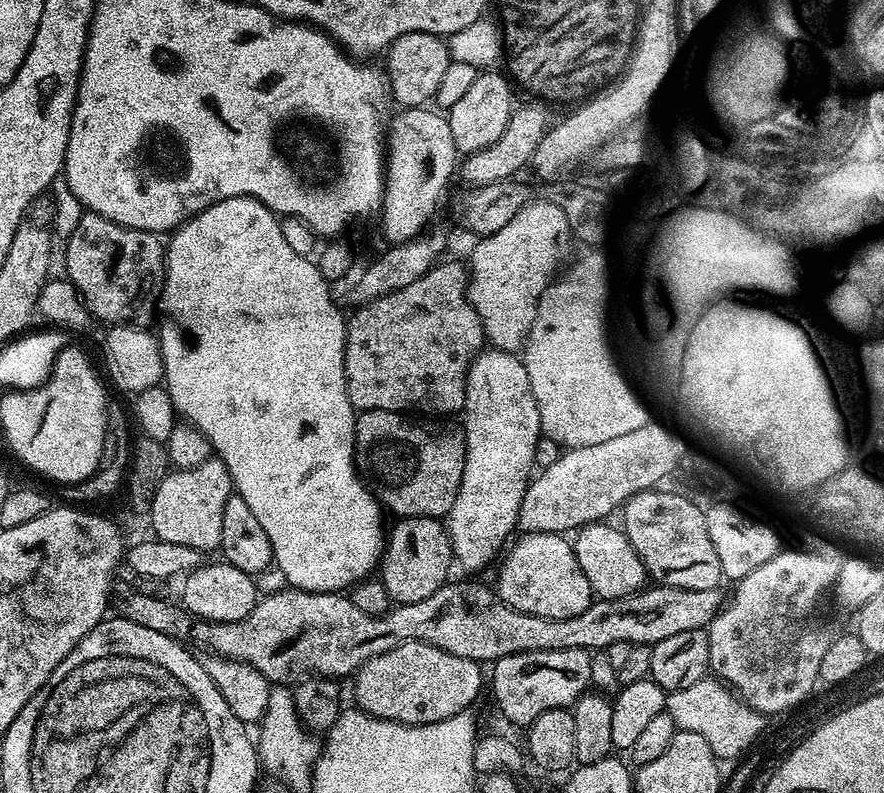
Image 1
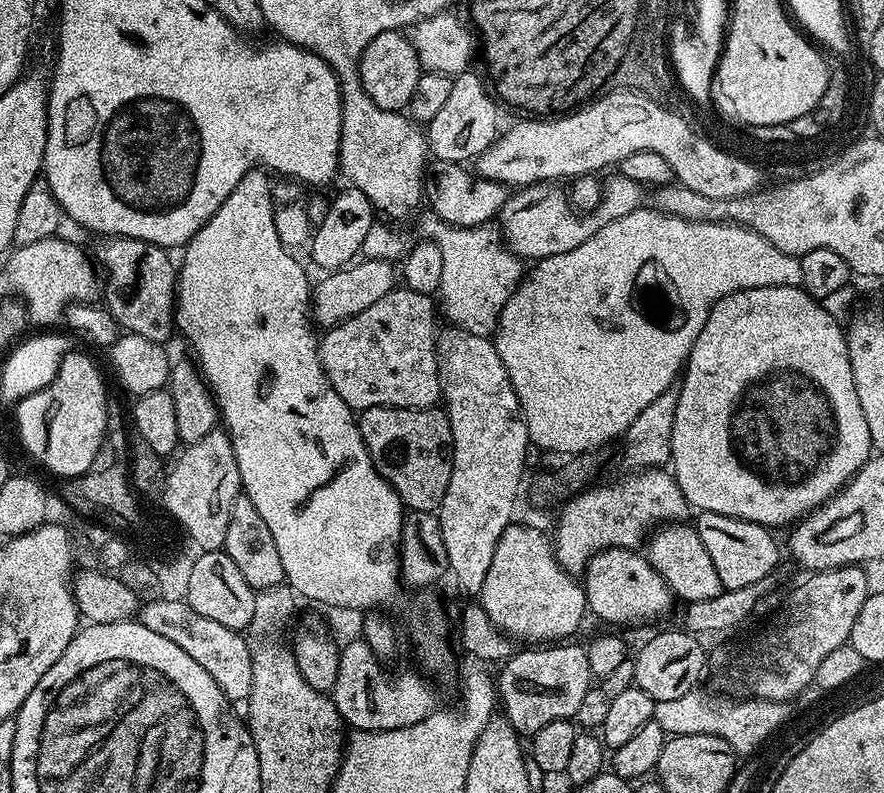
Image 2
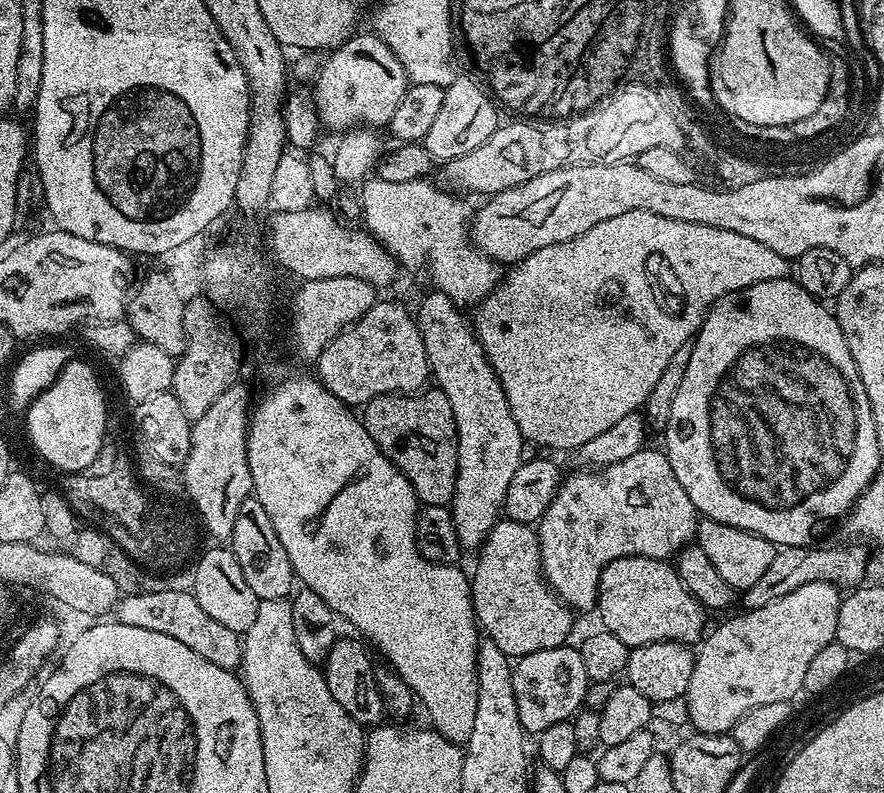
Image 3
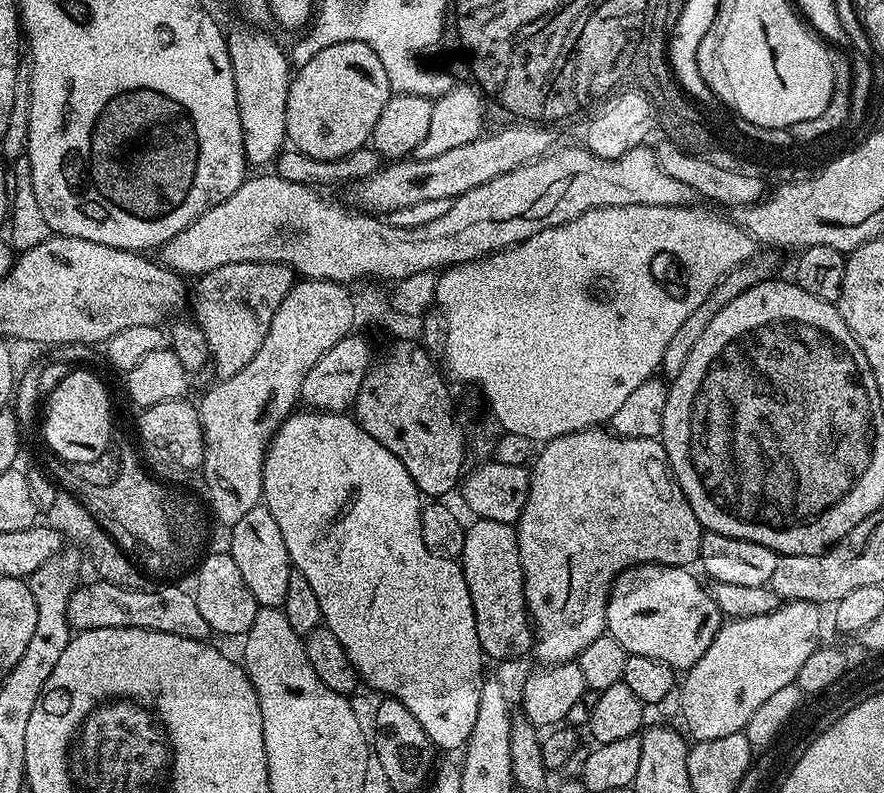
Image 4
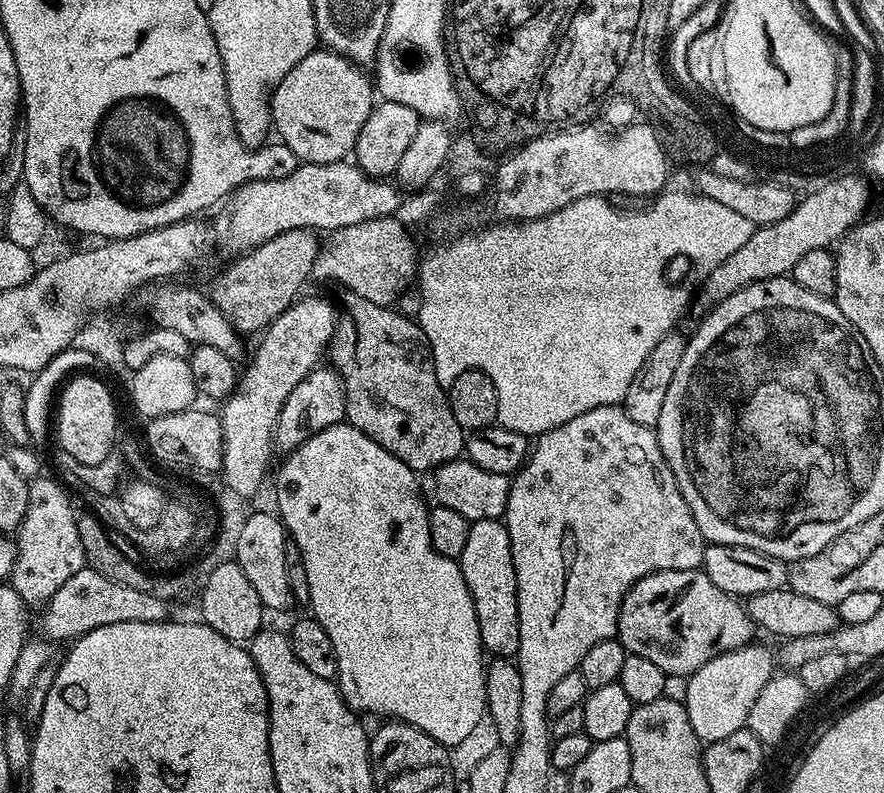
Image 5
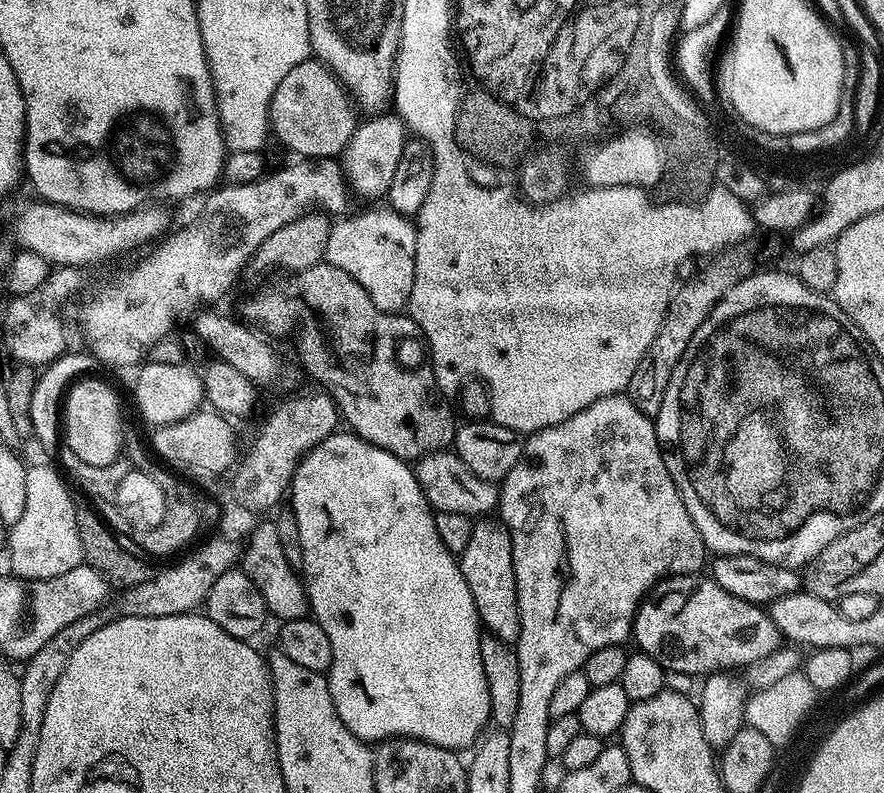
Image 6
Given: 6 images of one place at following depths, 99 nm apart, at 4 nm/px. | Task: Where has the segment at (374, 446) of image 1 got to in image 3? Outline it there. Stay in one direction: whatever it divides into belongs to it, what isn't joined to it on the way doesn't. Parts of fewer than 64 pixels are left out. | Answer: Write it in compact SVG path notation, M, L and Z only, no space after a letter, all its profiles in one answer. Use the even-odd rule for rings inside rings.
M439 390L415 394L379 396L363 405L364 428L374 438L378 450L410 482L421 505L451 505L458 470L458 434L454 413L446 394Z

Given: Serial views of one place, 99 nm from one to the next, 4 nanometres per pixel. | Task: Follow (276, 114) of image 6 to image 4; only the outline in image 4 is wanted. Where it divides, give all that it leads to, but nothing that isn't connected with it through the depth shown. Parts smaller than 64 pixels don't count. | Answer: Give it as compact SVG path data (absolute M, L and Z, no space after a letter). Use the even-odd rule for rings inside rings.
M346 41L328 46L314 55L310 62L295 69L286 98L287 139L295 151L312 160L342 160L352 156L354 150L371 141L374 126L392 95L386 66L382 66L382 58L378 58L366 42Z

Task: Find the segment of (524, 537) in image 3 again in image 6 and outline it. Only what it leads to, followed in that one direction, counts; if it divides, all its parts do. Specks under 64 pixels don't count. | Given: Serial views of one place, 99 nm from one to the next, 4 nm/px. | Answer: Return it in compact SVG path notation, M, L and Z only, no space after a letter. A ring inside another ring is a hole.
M499 518L477 519L470 530L470 543L464 552L459 553L458 559L462 578L466 578L466 586L470 586L470 598L474 598L481 625L502 642L515 645L520 636L520 611L514 574L512 535L508 533L504 521Z

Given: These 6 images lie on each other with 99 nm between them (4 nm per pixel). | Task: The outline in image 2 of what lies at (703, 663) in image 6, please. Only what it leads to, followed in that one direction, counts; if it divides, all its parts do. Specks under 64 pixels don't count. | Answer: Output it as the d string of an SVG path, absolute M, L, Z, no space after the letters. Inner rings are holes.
M605 548L603 552L596 553L582 573L582 587L584 597L588 600L587 611L591 615L593 612L600 620L614 624L646 622L649 618L656 618L660 614L666 613L674 603L674 597L668 588L668 583L652 568L647 555L630 548Z

